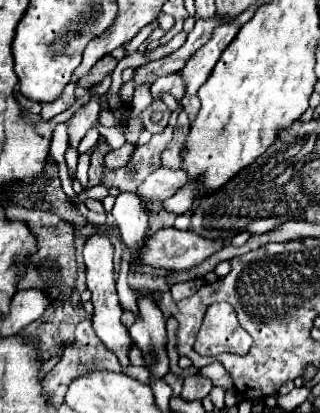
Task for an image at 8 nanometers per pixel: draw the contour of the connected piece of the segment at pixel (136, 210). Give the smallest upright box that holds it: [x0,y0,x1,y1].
[110,192,148,264]

